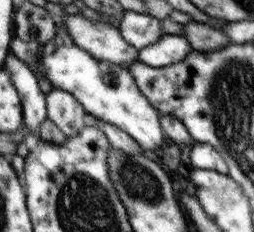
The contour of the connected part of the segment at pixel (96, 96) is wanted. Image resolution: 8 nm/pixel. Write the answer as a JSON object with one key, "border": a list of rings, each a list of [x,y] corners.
{"border":[[[57,19],[56,26],[54,40],[32,44],[33,50],[40,55],[51,87],[73,95],[92,117],[126,131],[143,150],[158,149],[166,138],[160,124],[160,112],[141,93],[129,69],[95,59],[88,51],[75,45],[63,21]]]}

